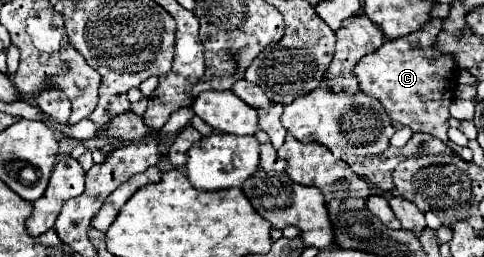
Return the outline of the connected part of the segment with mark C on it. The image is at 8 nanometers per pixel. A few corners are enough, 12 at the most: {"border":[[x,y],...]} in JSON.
{"border":[[442,19],[356,65],[394,129],[446,143],[452,55]]}

